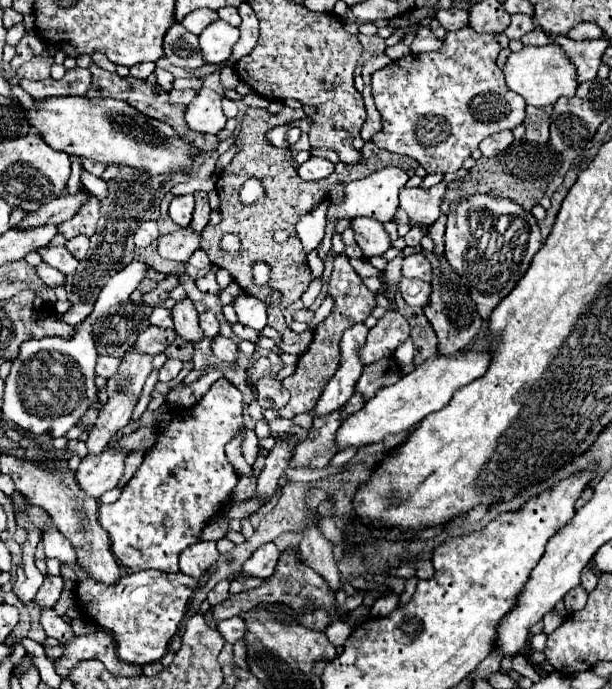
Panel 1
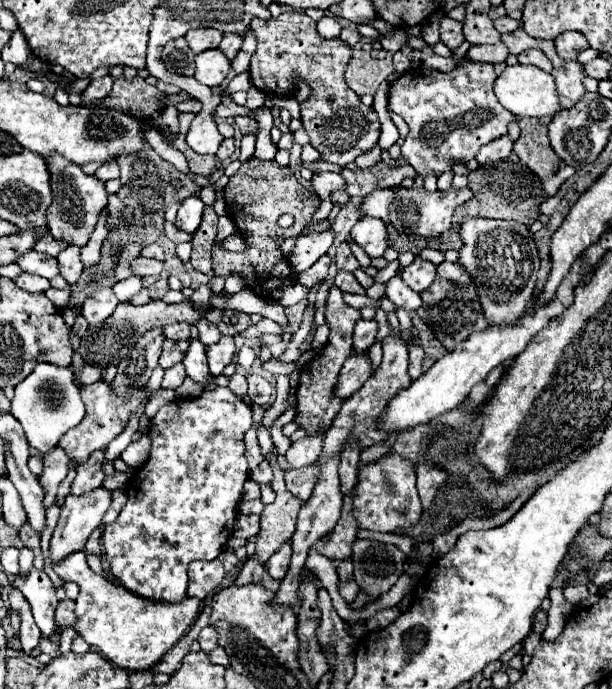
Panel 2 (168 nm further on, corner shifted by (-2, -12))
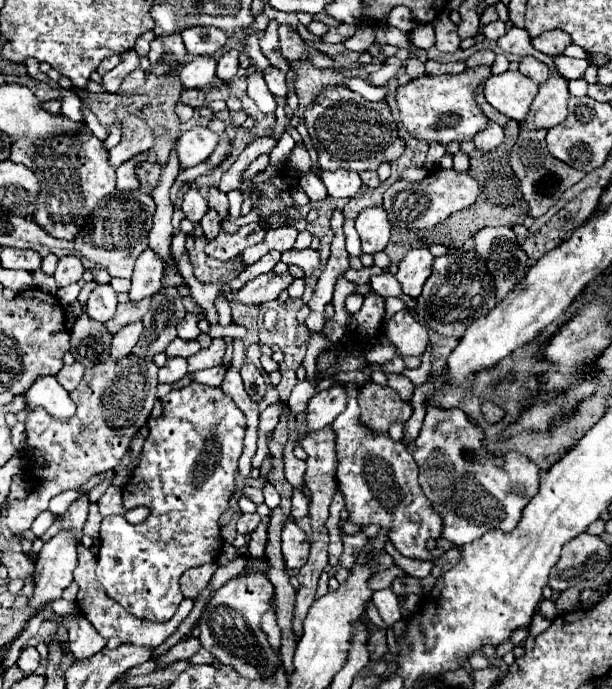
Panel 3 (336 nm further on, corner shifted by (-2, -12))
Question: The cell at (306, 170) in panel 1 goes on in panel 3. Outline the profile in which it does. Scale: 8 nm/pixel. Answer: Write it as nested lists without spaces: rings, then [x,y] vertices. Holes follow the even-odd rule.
[[[324,170],[322,182],[328,188],[328,194],[334,198],[350,198],[362,186],[360,176],[356,172],[348,172],[348,170],[336,170],[336,172]]]

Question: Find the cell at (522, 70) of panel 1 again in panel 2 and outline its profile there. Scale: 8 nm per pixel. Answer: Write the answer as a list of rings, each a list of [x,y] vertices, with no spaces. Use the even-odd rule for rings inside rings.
[[[508,66],[494,82],[494,94],[498,96],[500,104],[512,112],[514,116],[522,118],[522,116],[554,116],[556,112],[560,112],[560,104],[558,104],[558,94],[554,90],[554,78],[550,74],[546,74],[544,70],[536,68],[536,66]]]

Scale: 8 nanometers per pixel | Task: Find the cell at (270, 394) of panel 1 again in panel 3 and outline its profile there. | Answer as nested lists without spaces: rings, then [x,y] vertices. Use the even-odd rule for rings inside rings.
[[[244,364],[242,366],[242,380],[246,390],[250,392],[250,398],[254,402],[260,402],[266,394],[266,382],[264,382],[264,374],[254,366],[254,364]]]

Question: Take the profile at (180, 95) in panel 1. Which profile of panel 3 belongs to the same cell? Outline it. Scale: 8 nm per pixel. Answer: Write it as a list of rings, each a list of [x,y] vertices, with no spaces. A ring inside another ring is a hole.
[[[184,90],[180,102],[188,104],[192,108],[200,108],[200,106],[204,106],[206,100],[204,100],[204,92],[202,90]]]

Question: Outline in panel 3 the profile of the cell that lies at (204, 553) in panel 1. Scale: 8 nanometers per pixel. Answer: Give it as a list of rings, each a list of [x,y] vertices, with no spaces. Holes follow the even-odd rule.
[[[204,564],[200,568],[188,568],[188,572],[184,572],[184,576],[180,578],[182,594],[186,598],[196,600],[200,596],[200,592],[210,584],[216,568],[218,568],[218,564]]]

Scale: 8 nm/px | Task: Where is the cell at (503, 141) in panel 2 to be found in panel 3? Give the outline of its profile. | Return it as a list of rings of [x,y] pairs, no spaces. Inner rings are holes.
[[[496,122],[488,124],[488,128],[484,132],[478,132],[474,144],[480,152],[492,152],[496,150],[500,144],[504,142],[504,128],[498,126]]]

